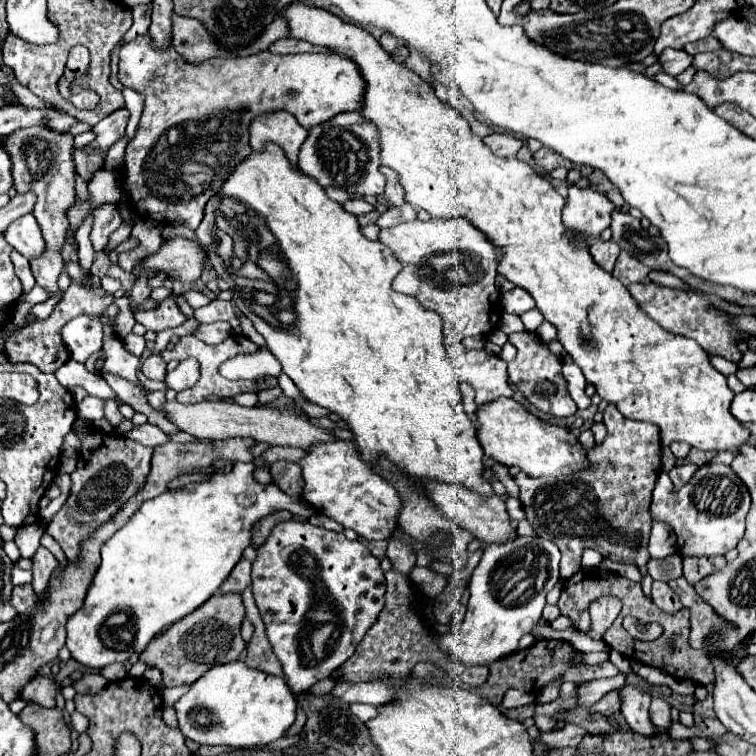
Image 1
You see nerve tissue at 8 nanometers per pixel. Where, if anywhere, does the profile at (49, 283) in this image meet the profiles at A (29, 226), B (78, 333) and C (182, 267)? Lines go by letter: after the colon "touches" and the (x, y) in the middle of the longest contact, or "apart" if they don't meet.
A: touches (42, 236)
B: apart
C: apart

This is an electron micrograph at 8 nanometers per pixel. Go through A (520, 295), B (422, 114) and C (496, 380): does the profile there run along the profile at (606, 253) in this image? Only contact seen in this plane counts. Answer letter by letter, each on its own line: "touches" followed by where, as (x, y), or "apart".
A: apart
B: touches (595, 261)
C: apart

